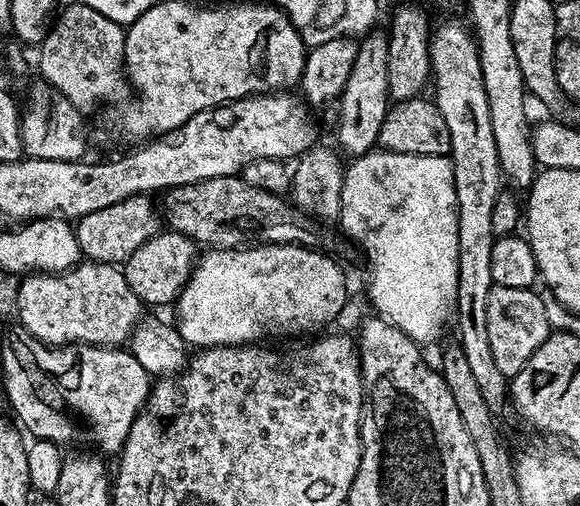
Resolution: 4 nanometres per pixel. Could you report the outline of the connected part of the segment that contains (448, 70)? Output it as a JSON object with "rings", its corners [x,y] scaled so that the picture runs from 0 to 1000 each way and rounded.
{"rings":[[[776,43],[762,61],[741,69],[741,142],[745,148],[745,198],[772,245],[776,271],[774,314],[786,364],[786,403],[790,405],[790,551],[786,553],[786,644],[788,666],[800,688],[800,706],[814,725],[814,743],[821,743],[821,761],[828,765],[828,783],[841,791],[847,806],[876,787],[876,747],[862,735],[848,704],[841,676],[840,615],[843,579],[853,561],[848,553],[848,490],[853,466],[848,458],[848,409],[855,387],[867,381],[869,354],[862,332],[862,308],[855,308],[855,269],[848,265],[848,229],[841,221],[841,190],[834,182],[834,150],[828,134],[828,111],[819,69],[790,43]]]}

